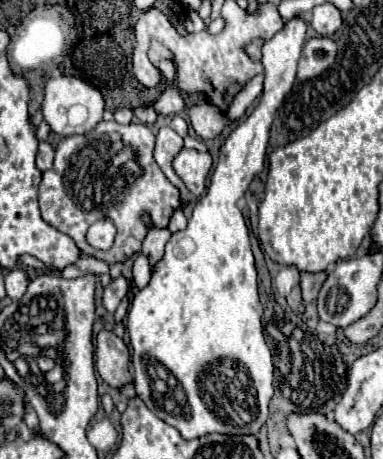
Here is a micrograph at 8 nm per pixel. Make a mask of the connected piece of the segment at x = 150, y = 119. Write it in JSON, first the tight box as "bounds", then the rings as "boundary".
{"bounds":[133,106,157,124],"boundary":[[[152,106],[138,107],[133,112],[135,117],[145,124],[153,124],[157,119],[157,114]]]}

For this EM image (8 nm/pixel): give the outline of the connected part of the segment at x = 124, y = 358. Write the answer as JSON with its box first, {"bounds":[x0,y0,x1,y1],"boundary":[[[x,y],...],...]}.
{"bounds":[96,329,132,387],"boundary":[[[102,329],[96,335],[96,369],[108,385],[120,387],[132,381],[132,375],[128,371],[128,359],[128,347],[122,339],[118,339],[114,331]]]}

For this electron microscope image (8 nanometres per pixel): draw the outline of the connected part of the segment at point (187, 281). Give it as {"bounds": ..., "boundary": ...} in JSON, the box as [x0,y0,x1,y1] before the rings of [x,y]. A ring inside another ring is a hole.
{"bounds":[126,15,306,439],"boundary":[[[296,15],[284,23],[282,31],[264,43],[262,65],[266,81],[258,107],[230,133],[222,145],[220,161],[210,179],[210,187],[204,199],[196,203],[186,231],[172,233],[164,257],[152,271],[150,283],[134,293],[128,311],[126,329],[134,349],[132,363],[136,394],[164,423],[176,427],[184,439],[208,433],[256,435],[268,415],[268,401],[274,393],[274,363],[262,335],[262,305],[258,301],[258,277],[248,229],[236,203],[248,189],[254,175],[264,169],[270,125],[276,109],[294,85],[296,63],[306,41],[306,27],[304,17]],[[144,357],[156,359],[178,379],[186,393],[188,415],[170,415],[156,405],[150,377],[142,371]],[[224,357],[232,359],[228,367],[230,371],[218,373],[214,363],[208,367],[210,361]],[[256,415],[260,415],[260,425]]]}

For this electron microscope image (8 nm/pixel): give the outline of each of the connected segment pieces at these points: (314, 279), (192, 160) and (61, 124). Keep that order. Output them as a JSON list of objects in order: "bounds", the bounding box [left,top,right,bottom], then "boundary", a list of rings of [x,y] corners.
[{"bounds":[300,273,326,303],"boundary":[[[302,273],[302,275],[300,275],[302,299],[304,299],[306,303],[314,303],[324,281],[326,281],[326,273]]]},{"bounds":[174,149,212,195],"boundary":[[[182,149],[174,157],[174,171],[184,181],[192,195],[202,195],[206,189],[206,177],[212,169],[210,153],[200,153],[194,149]]]},{"bounds":[42,75,104,135],"boundary":[[[62,75],[62,77],[52,77],[46,83],[46,95],[42,103],[42,113],[44,119],[50,123],[52,131],[58,135],[76,135],[76,133],[88,133],[102,121],[104,113],[104,97],[96,85],[82,77],[72,77],[72,75]]]}]

